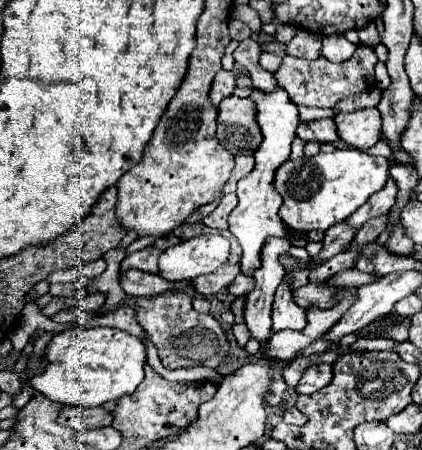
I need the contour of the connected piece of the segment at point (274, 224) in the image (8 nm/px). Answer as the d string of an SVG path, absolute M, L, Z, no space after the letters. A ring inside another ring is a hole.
M277 85L275 91L271 91L271 93L263 93L253 87L251 101L255 103L255 109L257 109L257 125L261 127L263 141L253 155L255 169L239 181L239 187L237 187L239 203L229 217L229 231L239 239L239 245L243 247L243 257L241 257L243 271L241 273L245 273L249 277L253 275L253 269L259 267L259 253L261 253L261 245L263 245L265 237L269 237L269 235L285 237L281 219L277 215L277 211L281 207L281 197L279 197L279 193L275 193L275 169L279 169L279 165L283 165L283 161L289 159L291 143L297 137L295 131L299 125L297 105L293 105L289 101L287 91L281 89L281 85Z

